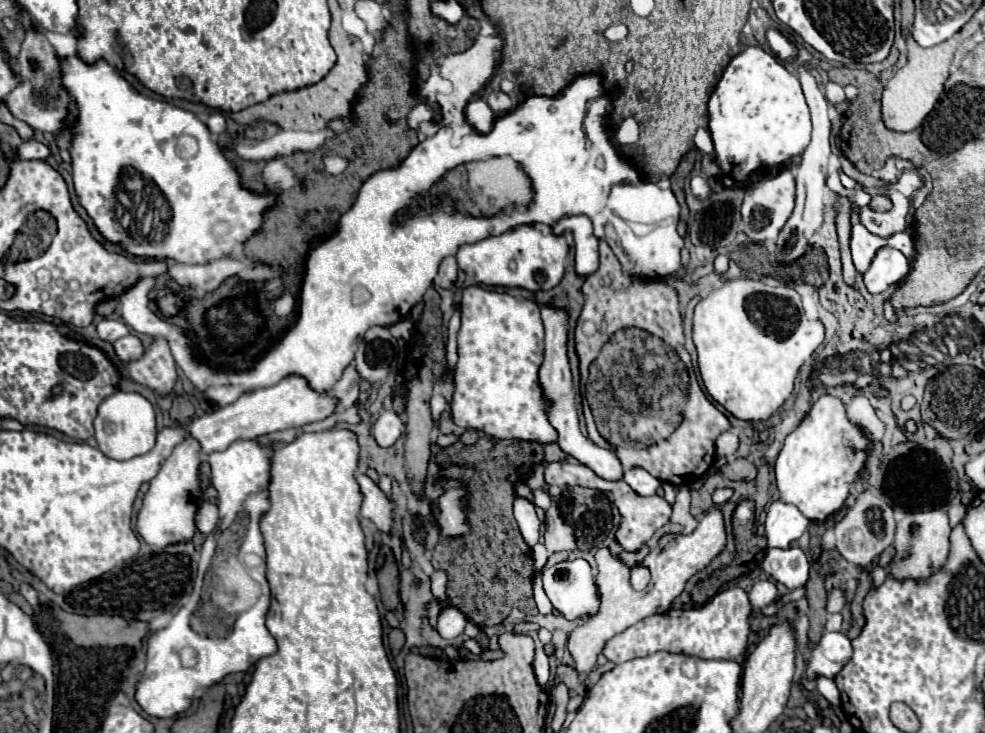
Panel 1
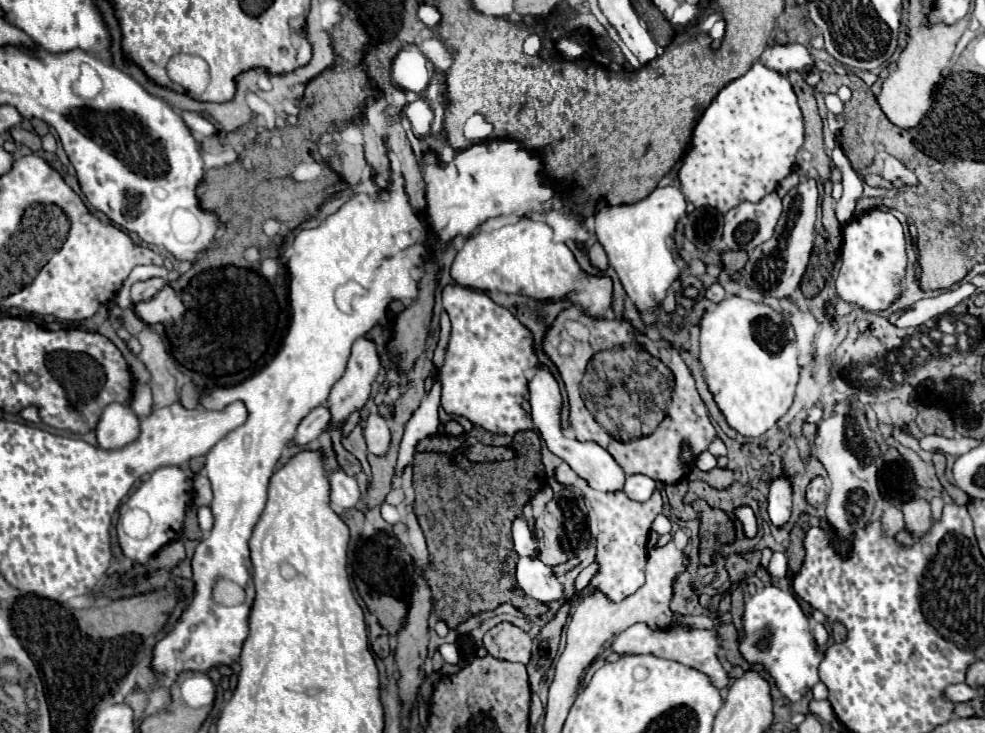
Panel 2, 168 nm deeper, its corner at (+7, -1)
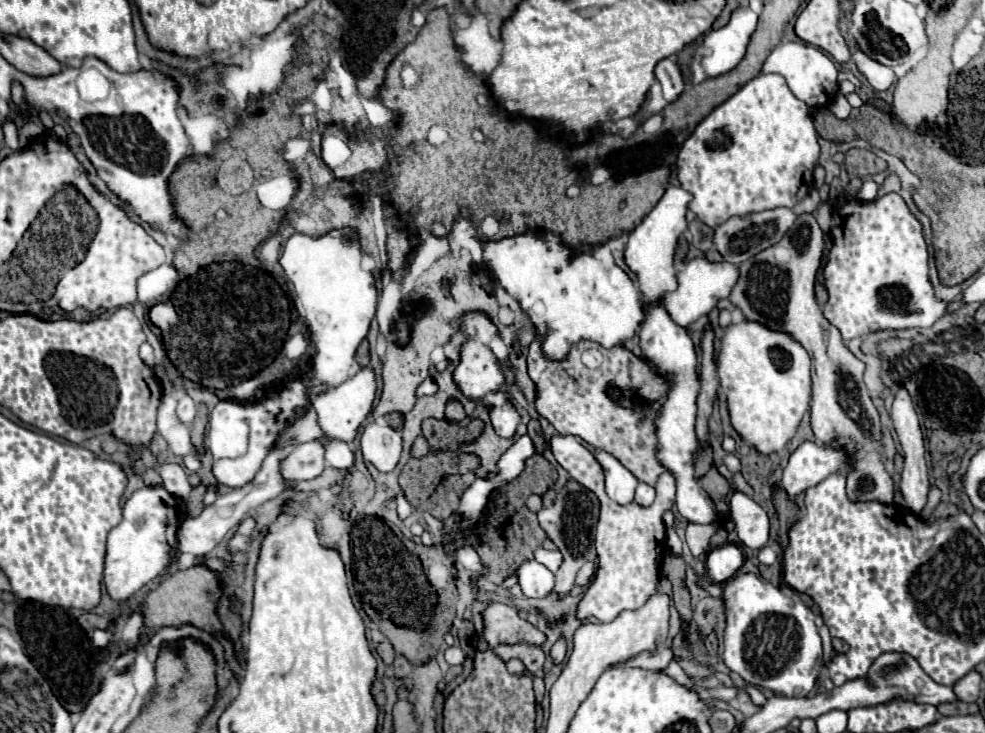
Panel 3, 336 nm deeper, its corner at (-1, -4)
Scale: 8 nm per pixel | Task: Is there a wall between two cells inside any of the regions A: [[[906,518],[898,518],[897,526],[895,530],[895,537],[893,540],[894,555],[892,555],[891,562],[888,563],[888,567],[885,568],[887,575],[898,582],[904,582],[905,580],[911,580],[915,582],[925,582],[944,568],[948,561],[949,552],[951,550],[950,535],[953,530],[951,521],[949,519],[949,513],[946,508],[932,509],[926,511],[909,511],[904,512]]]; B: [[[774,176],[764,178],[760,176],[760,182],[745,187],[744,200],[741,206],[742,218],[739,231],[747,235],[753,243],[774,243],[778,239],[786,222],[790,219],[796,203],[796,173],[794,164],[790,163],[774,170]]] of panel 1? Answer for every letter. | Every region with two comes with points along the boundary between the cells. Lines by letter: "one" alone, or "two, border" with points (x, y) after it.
A: one
B: one

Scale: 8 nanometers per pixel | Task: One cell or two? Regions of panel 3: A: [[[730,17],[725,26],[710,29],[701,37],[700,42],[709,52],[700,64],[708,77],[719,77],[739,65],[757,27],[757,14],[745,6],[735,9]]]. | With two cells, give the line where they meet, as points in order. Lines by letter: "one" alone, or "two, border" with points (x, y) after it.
A: one

